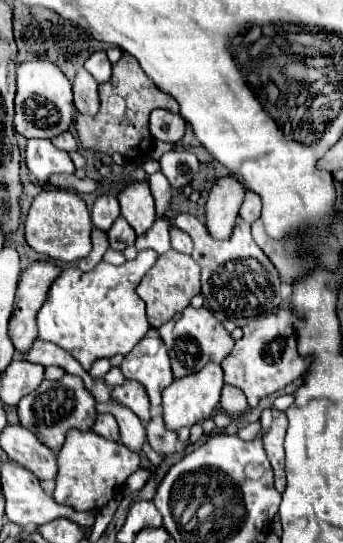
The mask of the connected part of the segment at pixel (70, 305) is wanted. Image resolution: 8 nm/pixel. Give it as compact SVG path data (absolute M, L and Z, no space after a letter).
M145 249L139 251L137 259L119 267L105 261L89 273L83 273L77 267L65 267L51 283L47 299L37 313L39 339L51 341L69 351L85 371L89 371L97 359L109 359L117 353L127 355L133 345L143 339L145 331L149 331L145 305L135 289L155 261L157 253L153 249Z

